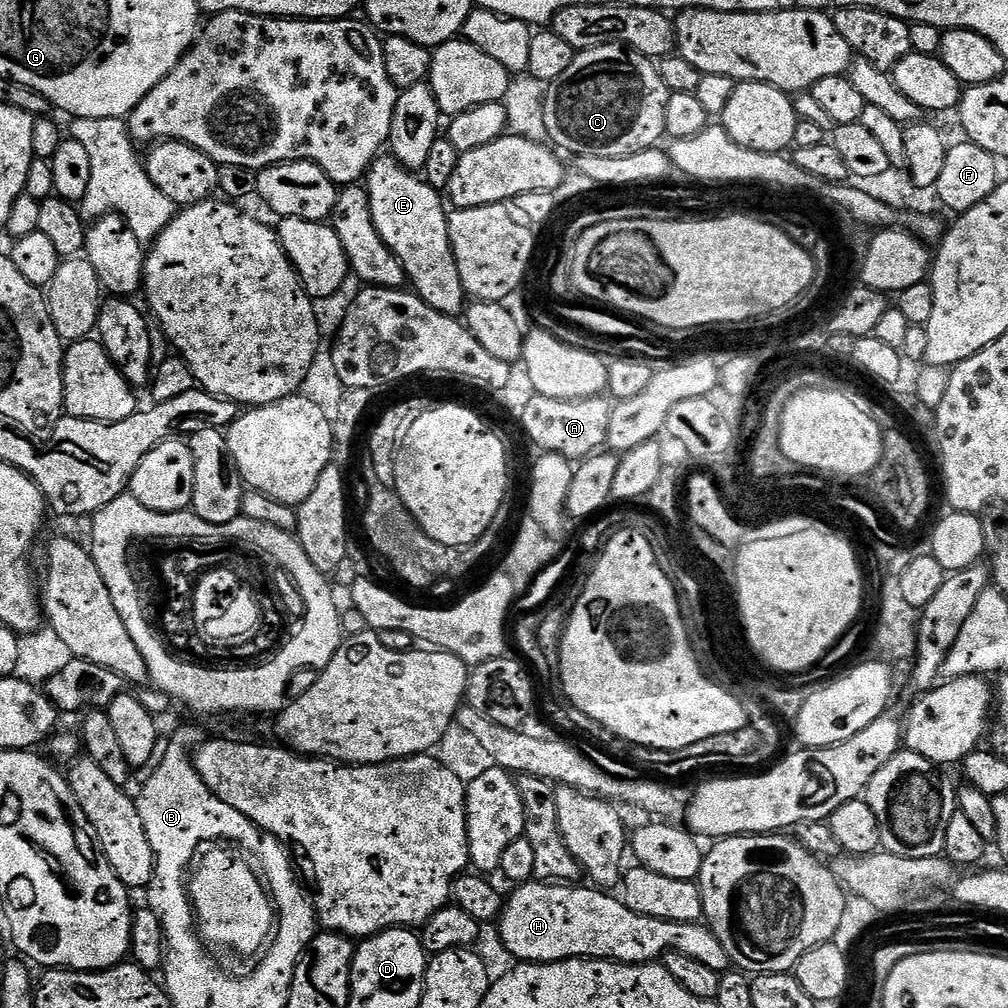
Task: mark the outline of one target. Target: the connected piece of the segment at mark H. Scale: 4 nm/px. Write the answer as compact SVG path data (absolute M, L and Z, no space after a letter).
M529 882L521 884L516 892L504 901L504 911L498 921L500 940L504 948L520 962L533 964L555 964L558 960L615 960L618 964L646 964L659 961L668 952L690 954L690 958L698 958L698 962L710 966L710 970L723 973L729 967L728 955L714 938L712 929L703 923L679 924L666 922L649 916L634 914L624 905L623 899L616 900L604 890L595 887L580 888L567 884L553 884L551 882Z

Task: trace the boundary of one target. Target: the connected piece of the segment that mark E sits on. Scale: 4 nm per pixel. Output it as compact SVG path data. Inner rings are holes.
M391 154L381 155L368 167L366 187L374 226L382 242L386 242L398 262L402 262L411 291L420 296L426 306L438 310L438 314L459 317L466 308L466 293L450 242L448 212L441 193L415 171L401 166Z

